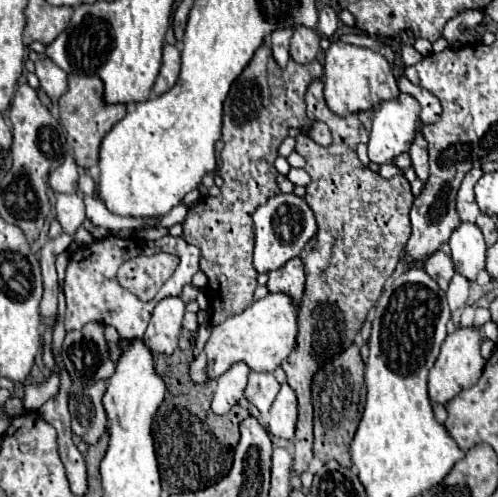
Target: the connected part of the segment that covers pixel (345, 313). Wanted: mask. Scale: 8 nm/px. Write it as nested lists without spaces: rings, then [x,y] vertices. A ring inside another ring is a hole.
[[[320,79],[308,87],[308,119],[322,121],[330,127],[332,145],[322,147],[310,137],[296,137],[296,151],[306,159],[304,171],[312,177],[304,199],[316,215],[318,235],[300,255],[306,269],[306,289],[298,307],[298,337],[292,353],[282,361],[288,385],[298,395],[296,453],[292,465],[298,473],[304,473],[312,461],[312,379],[318,367],[322,367],[324,357],[334,359],[334,355],[340,355],[354,343],[368,309],[376,305],[384,283],[392,277],[404,255],[410,237],[408,215],[414,203],[410,181],[402,173],[388,181],[360,163],[356,145],[368,141],[368,131],[358,115],[334,115],[324,101],[322,87]]]

